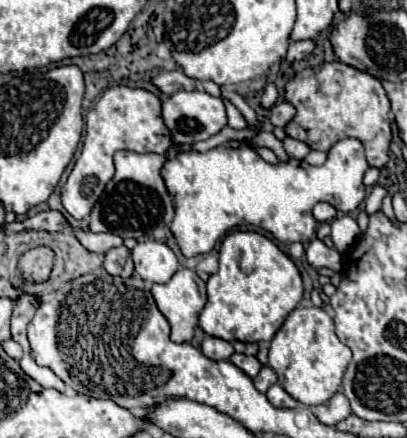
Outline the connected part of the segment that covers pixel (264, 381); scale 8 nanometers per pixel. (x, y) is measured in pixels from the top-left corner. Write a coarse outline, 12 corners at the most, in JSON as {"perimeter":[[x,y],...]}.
{"perimeter":[[270,366],[254,378],[256,390],[264,394],[274,382],[276,372]]}

